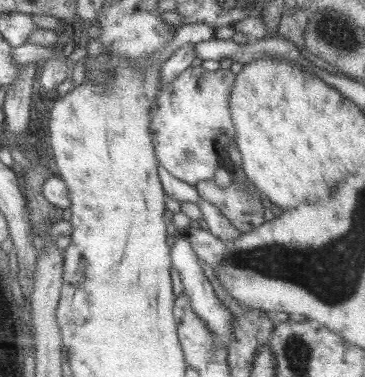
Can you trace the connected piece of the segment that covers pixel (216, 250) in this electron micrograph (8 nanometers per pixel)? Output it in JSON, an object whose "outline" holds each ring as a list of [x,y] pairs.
{"outline":[[[188,228],[184,235],[195,256],[202,259],[213,270],[222,261],[226,245],[217,237],[209,233],[209,230]]]}

